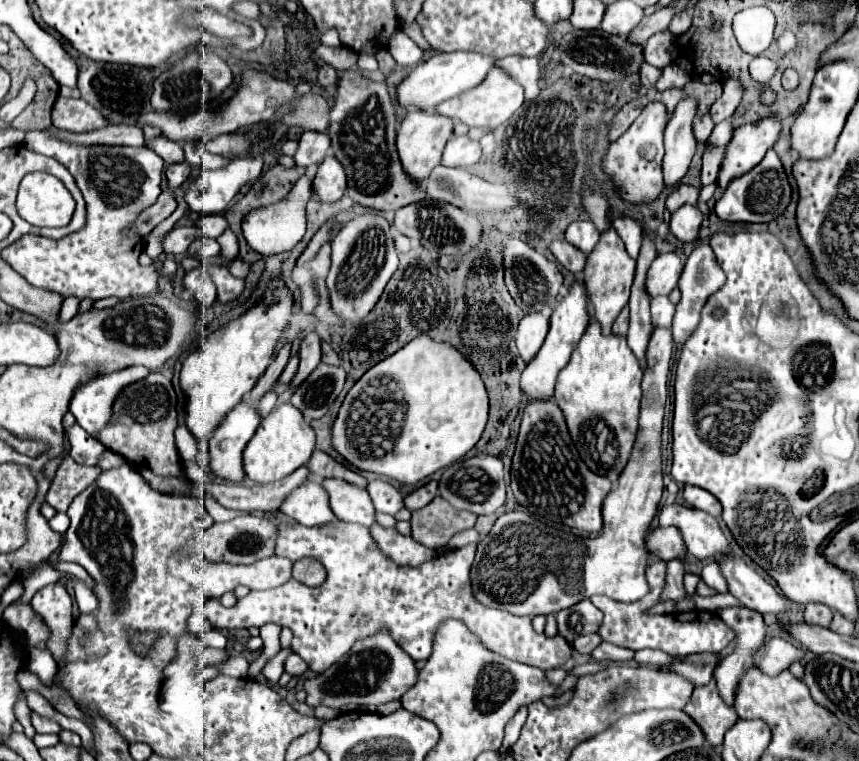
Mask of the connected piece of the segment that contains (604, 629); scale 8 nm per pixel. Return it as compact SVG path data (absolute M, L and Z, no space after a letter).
M660 560L660 562L654 562L646 567L646 579L649 584L652 584L652 592L650 592L650 596L644 596L642 602L638 600L634 604L622 604L622 602L610 600L606 596L590 598L590 602L598 610L604 612L604 620L598 630L602 640L616 644L616 646L630 648L630 650L656 648L656 650L662 650L676 658L690 656L690 654L702 654L702 652L722 652L732 642L734 632L730 632L730 628L726 628L726 624L722 624L722 620L716 612L694 610L690 614L660 614L660 616L646 614L646 610L650 606L658 604L658 596L664 586L664 576L666 576L666 562Z

